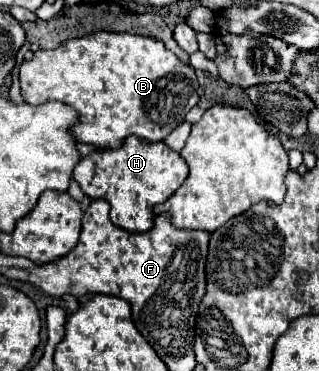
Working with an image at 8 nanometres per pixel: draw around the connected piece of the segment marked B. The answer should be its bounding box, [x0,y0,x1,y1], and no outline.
[18,30,198,148]

